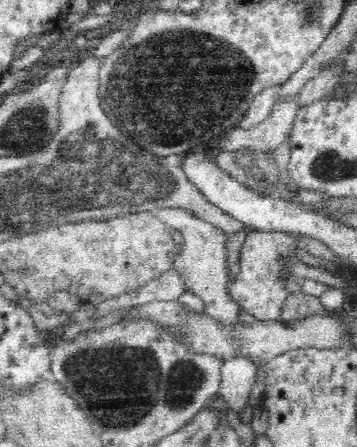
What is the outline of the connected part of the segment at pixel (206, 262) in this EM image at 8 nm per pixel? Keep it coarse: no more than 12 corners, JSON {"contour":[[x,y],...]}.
{"contour":[[185,209],[157,217],[181,231],[174,259],[187,291],[223,324],[239,321],[228,292],[227,234]]}

